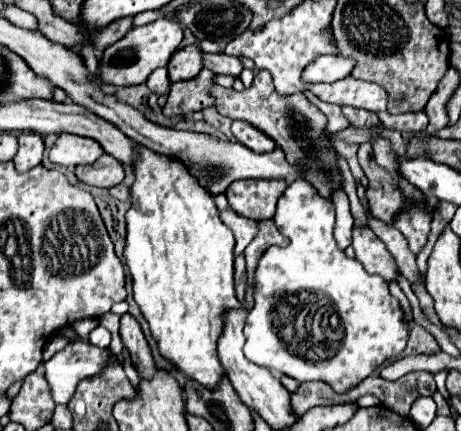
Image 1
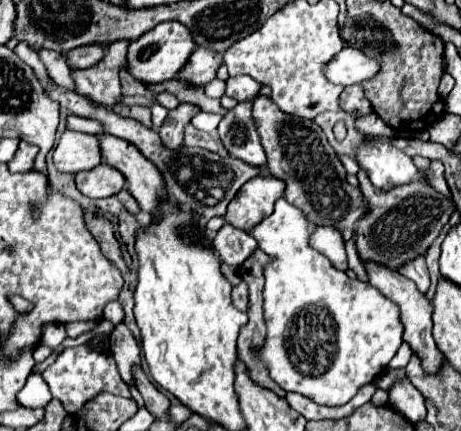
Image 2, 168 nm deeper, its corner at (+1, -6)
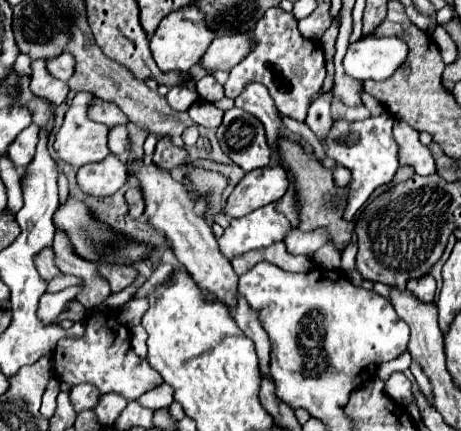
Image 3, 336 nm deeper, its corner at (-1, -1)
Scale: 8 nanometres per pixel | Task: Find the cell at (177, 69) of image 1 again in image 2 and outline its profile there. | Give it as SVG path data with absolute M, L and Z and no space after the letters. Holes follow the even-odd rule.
M197 48L191 54L185 68L181 70L181 74L177 74L177 78L197 86L205 86L215 78L221 64L223 64L223 56L219 52L213 52L209 48Z

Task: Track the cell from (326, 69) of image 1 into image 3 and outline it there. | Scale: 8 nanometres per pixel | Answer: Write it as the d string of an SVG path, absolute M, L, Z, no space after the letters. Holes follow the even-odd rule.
M361 37L347 47L345 73L357 81L385 81L407 59L407 45L397 37Z

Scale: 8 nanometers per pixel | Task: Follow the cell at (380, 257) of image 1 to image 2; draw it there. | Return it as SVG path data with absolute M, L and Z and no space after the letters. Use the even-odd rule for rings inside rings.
M369 262L367 274L369 274L371 286L375 286L385 298L393 300L393 302L399 306L401 322L403 322L403 326L405 326L403 342L407 342L409 348L411 348L411 352L413 352L415 356L419 356L425 374L439 374L439 370L441 370L445 358L443 358L443 354L437 350L437 346L435 346L435 342L433 342L433 336L431 336L431 314L433 314L433 304L417 290L417 286L415 286L413 282L405 280L399 272L389 272L389 270L385 270L383 266L373 266L373 264Z

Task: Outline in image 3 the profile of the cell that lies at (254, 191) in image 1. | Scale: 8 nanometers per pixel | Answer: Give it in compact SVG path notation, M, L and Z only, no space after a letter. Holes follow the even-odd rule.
M281 165L255 169L247 173L227 197L225 215L243 217L263 205L279 201L283 193L287 193L287 185L289 177Z

